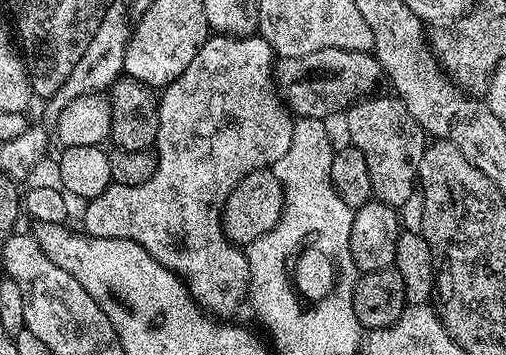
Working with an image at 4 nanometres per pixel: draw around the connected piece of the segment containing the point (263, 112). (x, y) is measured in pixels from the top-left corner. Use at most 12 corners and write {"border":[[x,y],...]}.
{"border":[[208,35],[158,97],[153,178],[86,201],[219,318],[251,291],[223,207],[295,120],[263,36]]}

